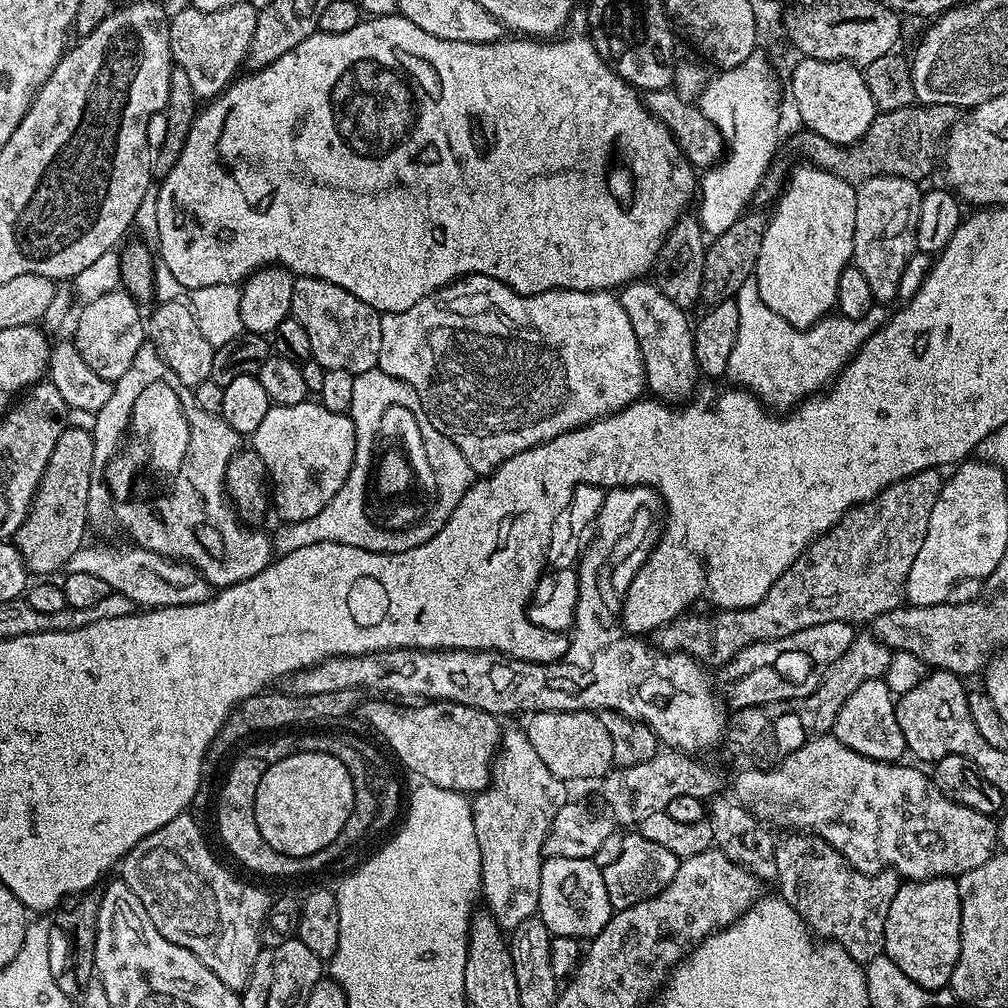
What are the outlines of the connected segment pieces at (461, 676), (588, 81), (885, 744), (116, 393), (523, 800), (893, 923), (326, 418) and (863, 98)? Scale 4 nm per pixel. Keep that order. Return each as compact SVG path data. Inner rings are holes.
M613 639L597 647L600 649L585 664L539 664L505 656L502 652L471 652L461 648L391 648L381 652L367 652L361 656L332 656L321 664L315 664L313 668L291 672L284 677L282 688L290 696L359 690L361 693L368 692L364 694L383 694L388 698L416 696L412 698L423 698L428 702L449 700L462 706L499 714L501 717L512 716L515 712L617 712L650 726L657 741L668 750L701 754L707 748L714 747L719 740L721 743L726 736L726 704L713 677L712 680L708 677L709 669L685 652L661 652L651 643L643 644L640 641L643 639L632 639L636 640Z
M399 14L361 19L360 24L354 26L354 30L346 30L346 34L326 34L318 30L310 38L306 38L306 42L298 42L298 46L294 46L294 50L282 54L265 68L248 74L252 76L241 75L233 80L219 96L209 99L205 103L208 105L205 108L203 105L197 111L196 118L192 121L190 130L186 134L186 142L182 146L174 166L159 181L160 189L158 189L158 184L154 192L156 236L160 239L161 246L164 247L160 254L158 252L158 256L160 260L164 259L161 260L163 268L170 270L170 274L174 274L181 289L195 290L226 283L236 286L247 280L261 266L279 266L288 269L296 276L317 276L326 282L334 282L334 286L342 286L342 290L350 290L350 294L354 294L354 298L362 298L362 302L366 302L366 306L370 306L381 314L410 310L410 306L414 306L414 302L426 298L431 292L448 287L453 280L473 274L494 278L498 282L507 284L509 288L523 296L533 296L550 290L607 292L619 290L624 285L632 283L633 280L647 277L653 271L656 256L660 253L660 247L666 234L676 225L676 221L685 215L687 208L684 207L691 200L693 203L698 192L698 176L693 165L689 164L684 157L677 137L672 135L672 131L663 121L652 114L642 99L641 93L606 63L604 57L592 44L591 39L587 35L567 36L565 35L563 38L501 38L489 44L450 42L446 38L434 38L434 34L426 34L426 30L418 30L418 26L414 26L414 22L410 22L405 16Z
M883 679L862 682L862 686L858 686L858 690L854 690L854 694L846 698L846 702L842 702L834 734L843 744L850 746L850 750L871 760L896 762L906 752L902 730L896 717L896 700L891 690L884 685Z
M145 342L134 354L134 362L114 381L110 399L96 416L97 425L91 432L94 466L88 499L88 523L93 529L116 532L121 528L135 547L191 564L216 590L254 578L272 563L271 539L256 532L260 530L244 530L226 491L228 463L242 448L240 433L196 404L193 389L178 382L178 374L166 366L153 344Z
M523 727L503 729L500 747L496 750L496 758L492 761L492 776L481 792L475 793L472 800L472 821L474 834L478 838L480 851L480 886L482 900L486 910L498 922L501 930L511 930L537 915L540 906L540 883L542 882L542 866L546 859L544 843L550 830L551 822L544 820L558 810L569 799L565 781L559 780L550 770L546 770L546 762L538 758L534 746L530 746L527 731Z
M935 876L929 880L901 883L898 894L894 894L894 902L890 902L890 914L886 914L883 953L918 986L931 989L949 987L960 953L960 895L958 883L953 877Z
M319 402L298 406L269 407L258 430L250 437L251 451L256 452L268 471L270 500L274 512L284 522L302 522L314 518L346 482L354 462L354 422L351 415L326 410Z
M806 56L797 61L792 72L792 100L803 127L814 134L822 134L822 138L835 144L847 146L861 140L878 114L863 71L846 60L819 60Z

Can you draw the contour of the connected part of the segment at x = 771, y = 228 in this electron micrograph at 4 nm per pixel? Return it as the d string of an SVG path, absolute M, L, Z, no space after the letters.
M815 166L803 167L793 176L791 173L787 177L775 201L776 209L768 216L766 234L762 238L762 250L758 254L754 273L762 302L766 302L774 314L786 318L786 322L795 328L811 328L836 308L838 278L842 278L842 270L852 264L854 250L856 188L832 172Z

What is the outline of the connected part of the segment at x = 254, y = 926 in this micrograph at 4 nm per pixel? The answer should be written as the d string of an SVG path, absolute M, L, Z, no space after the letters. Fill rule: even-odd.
M182 814L166 822L162 830L154 830L154 834L142 838L134 850L125 854L118 872L124 884L130 886L134 894L138 894L138 902L146 906L146 914L150 914L150 922L158 926L158 934L162 934L162 938L190 950L190 954L197 956L202 966L218 974L218 978L222 978L228 988L242 990L248 985L254 962L262 947L260 931L268 913L270 896L252 884L243 884L216 861L194 817Z

